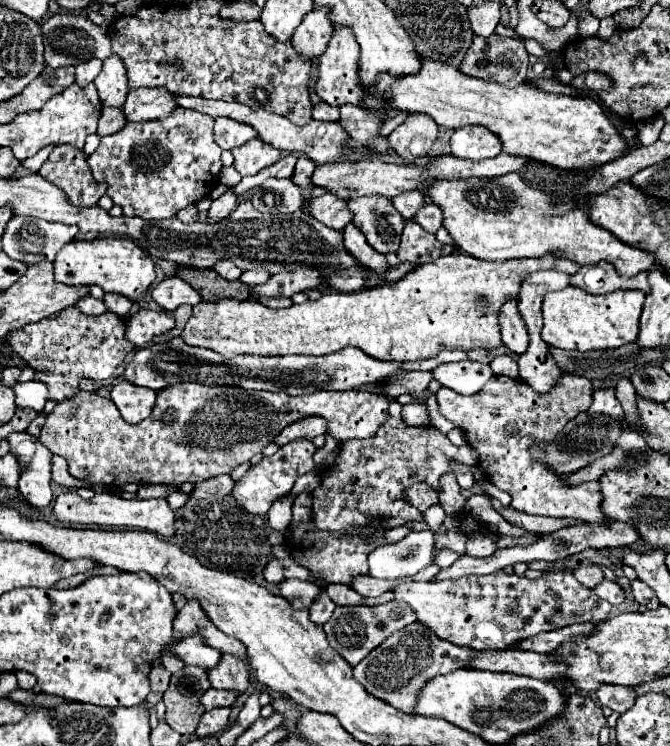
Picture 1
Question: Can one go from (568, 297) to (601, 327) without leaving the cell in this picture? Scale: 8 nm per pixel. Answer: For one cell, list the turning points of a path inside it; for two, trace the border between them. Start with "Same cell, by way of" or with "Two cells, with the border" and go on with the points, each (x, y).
Same cell, by way of (583, 312)

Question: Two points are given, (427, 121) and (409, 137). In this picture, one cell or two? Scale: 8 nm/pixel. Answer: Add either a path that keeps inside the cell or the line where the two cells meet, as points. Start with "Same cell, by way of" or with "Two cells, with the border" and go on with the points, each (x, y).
Same cell, by way of (409, 136)

